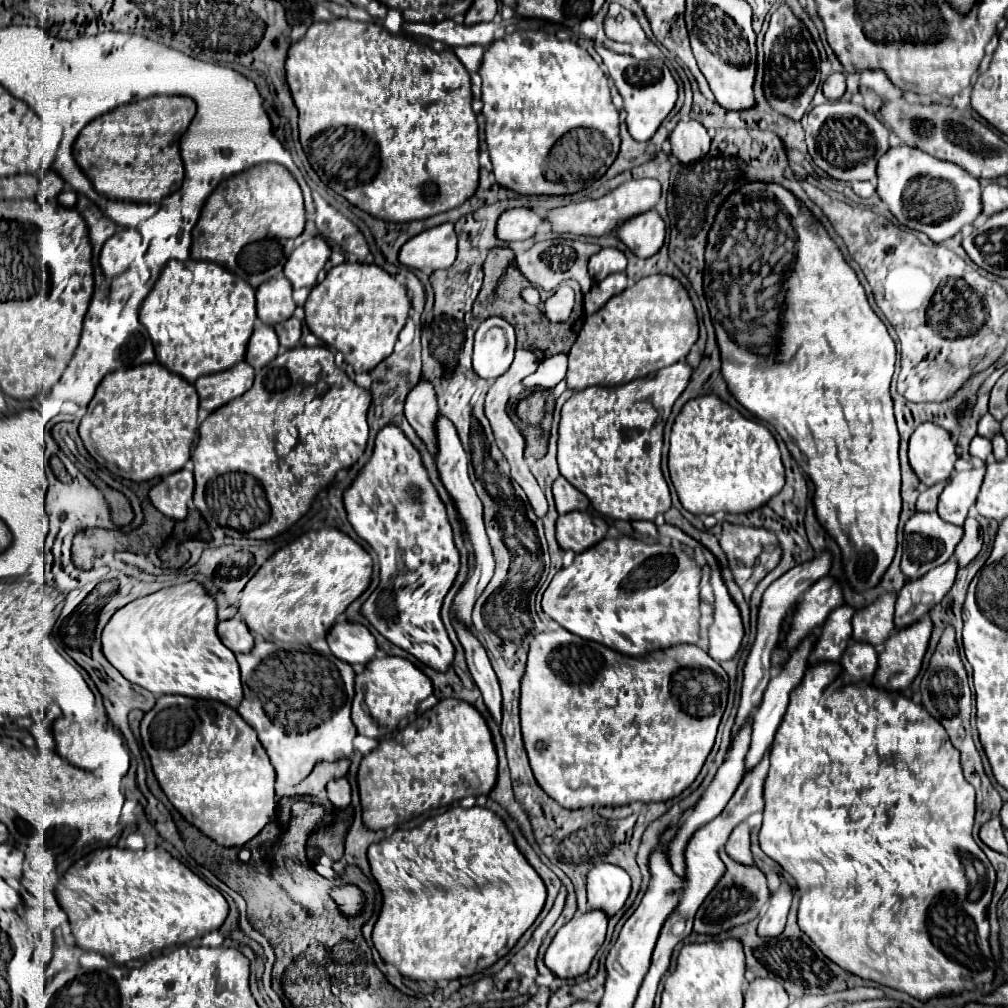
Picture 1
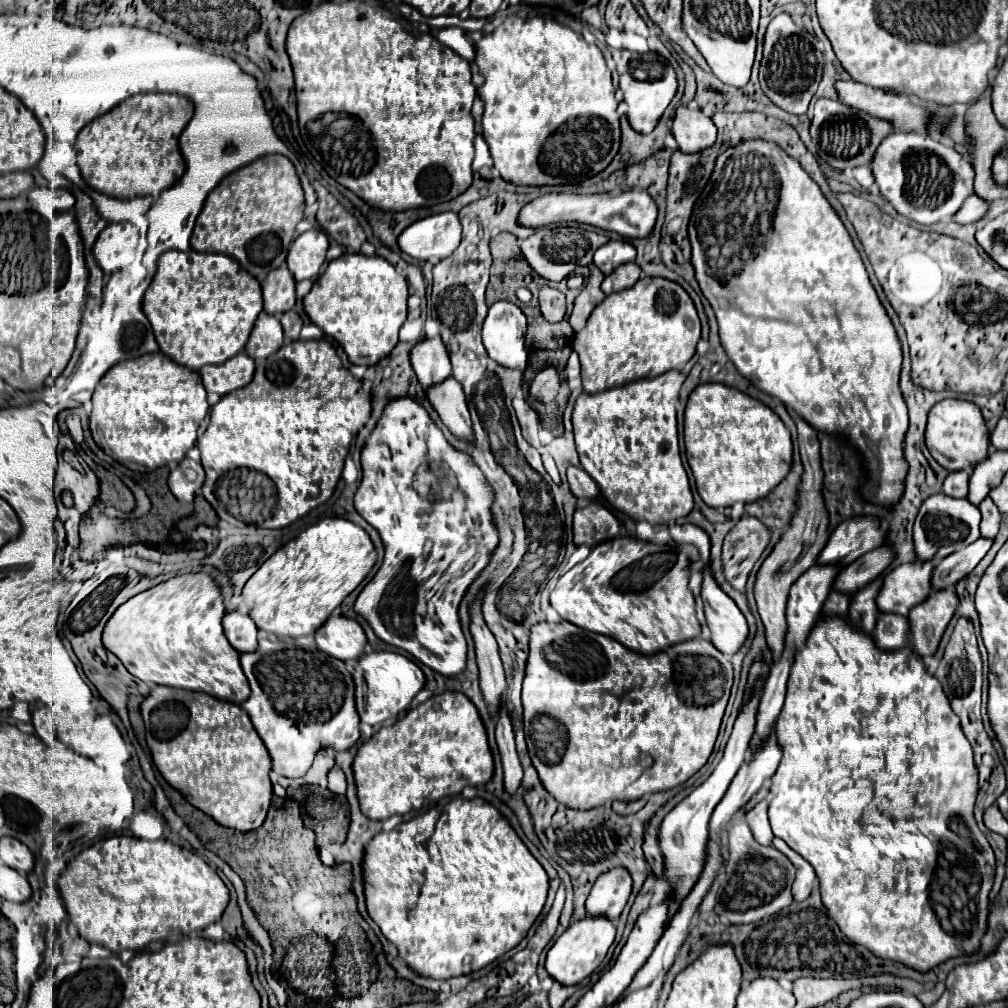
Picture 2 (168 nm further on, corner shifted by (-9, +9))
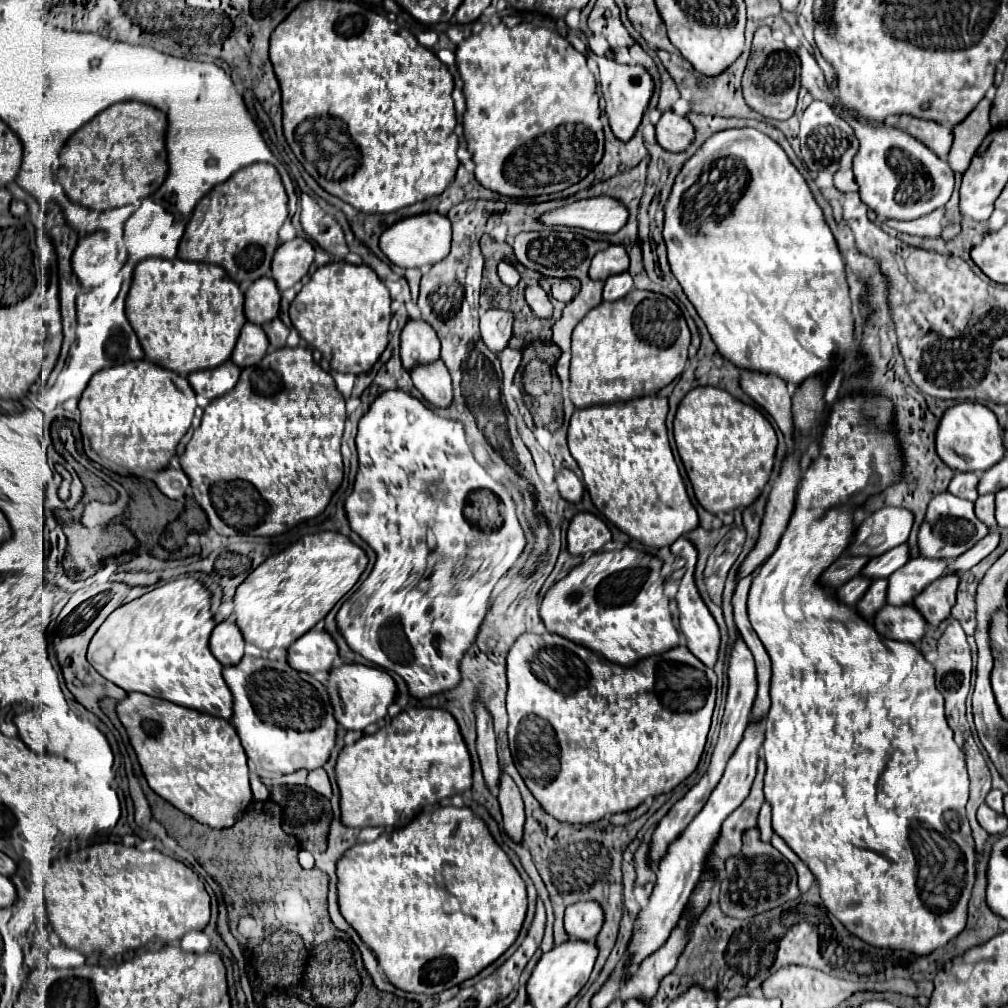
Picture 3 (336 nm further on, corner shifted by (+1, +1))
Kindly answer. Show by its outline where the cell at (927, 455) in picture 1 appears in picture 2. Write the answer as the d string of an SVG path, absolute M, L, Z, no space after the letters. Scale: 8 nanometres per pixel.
M964 399L940 401L938 405L932 407L932 411L928 415L926 445L932 453L932 457L948 471L974 469L976 463L980 463L988 457L988 447L990 447L990 431L986 427L982 409Z

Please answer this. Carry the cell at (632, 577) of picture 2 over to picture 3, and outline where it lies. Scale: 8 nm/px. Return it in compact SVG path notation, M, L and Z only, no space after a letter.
M632 547L594 553L544 595L540 617L548 631L578 641L620 665L672 649L680 635L672 623L660 567L658 557Z

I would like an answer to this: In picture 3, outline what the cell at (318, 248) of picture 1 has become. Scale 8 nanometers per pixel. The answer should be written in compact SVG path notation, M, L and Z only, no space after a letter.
M296 237L288 243L282 243L276 249L272 273L281 295L280 311L283 318L288 317L289 306L297 295L294 289L296 283L300 283L306 277L312 261L314 261L314 247L308 239Z

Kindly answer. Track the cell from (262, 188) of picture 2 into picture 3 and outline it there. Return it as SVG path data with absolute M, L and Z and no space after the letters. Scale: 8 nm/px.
M252 163L200 199L186 225L178 257L182 261L220 265L234 281L248 285L268 275L274 251L278 249L278 231L286 219L288 197L276 167L270 163Z

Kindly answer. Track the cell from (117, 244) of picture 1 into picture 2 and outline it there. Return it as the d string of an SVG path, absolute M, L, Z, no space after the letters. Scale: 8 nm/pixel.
M110 223L100 231L92 253L104 275L110 275L134 261L138 239L138 229L132 223Z

